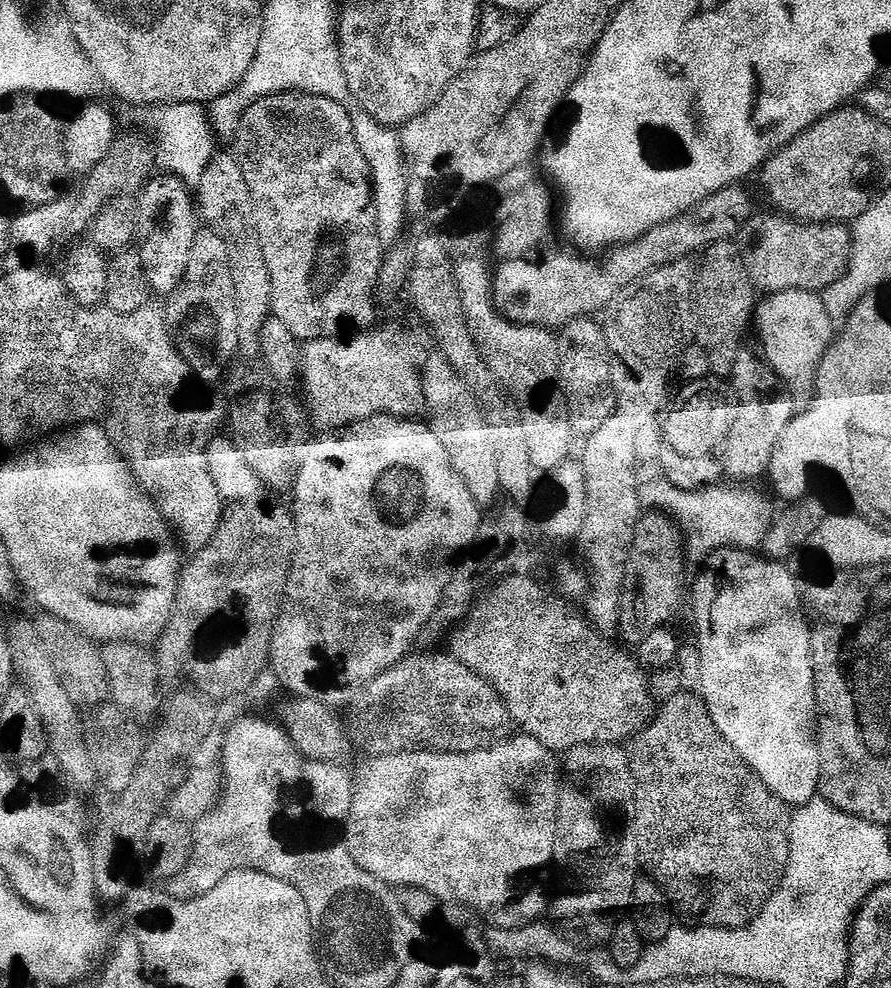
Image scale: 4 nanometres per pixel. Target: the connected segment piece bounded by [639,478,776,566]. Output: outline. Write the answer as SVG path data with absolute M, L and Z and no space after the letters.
M669 480L643 481L640 485L639 500L647 511L661 511L672 516L685 537L687 561L703 565L708 557L722 549L738 548L744 551L759 551L769 534L776 517L775 507L762 492L752 486L736 484L715 484L698 491L682 490Z

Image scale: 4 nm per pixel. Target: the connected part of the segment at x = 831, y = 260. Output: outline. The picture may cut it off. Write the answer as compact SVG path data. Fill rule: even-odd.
M753 214L741 226L738 233L738 247L742 254L742 262L750 274L752 285L757 290L764 294L786 290L802 290L820 294L842 278L842 274L848 269L852 253L852 234L843 223L818 224L793 220L783 214L771 214L772 216L768 217L760 215Z

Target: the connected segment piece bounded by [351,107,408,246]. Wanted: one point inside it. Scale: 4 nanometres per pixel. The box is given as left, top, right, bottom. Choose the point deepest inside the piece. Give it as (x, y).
(381, 144)

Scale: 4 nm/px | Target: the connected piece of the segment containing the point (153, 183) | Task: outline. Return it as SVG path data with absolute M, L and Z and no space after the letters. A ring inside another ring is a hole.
M153 175L136 200L136 240L142 267L146 270L146 282L150 282L157 297L170 298L178 286L182 286L182 278L186 278L186 266L190 266L190 250L194 250L194 238L198 231L198 205L193 189L185 184L181 176L163 175Z

